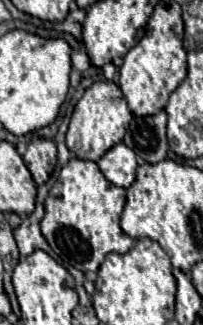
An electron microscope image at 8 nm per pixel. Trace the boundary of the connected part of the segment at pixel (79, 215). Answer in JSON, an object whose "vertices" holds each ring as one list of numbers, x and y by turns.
{"vertices":[[72,157,68,161,68,165,62,167,54,187,50,189,50,193,46,197,46,205,44,205,46,215,40,223,42,235,46,237,46,241,54,249,54,253,60,257,60,261,64,261,66,265,72,265,84,273,96,271,108,253,126,253,134,247,134,239,128,237,120,227,120,215,122,215,124,203,126,203,126,189,112,185,102,175,102,171,98,169,98,165,94,161,82,161,82,159]]}

